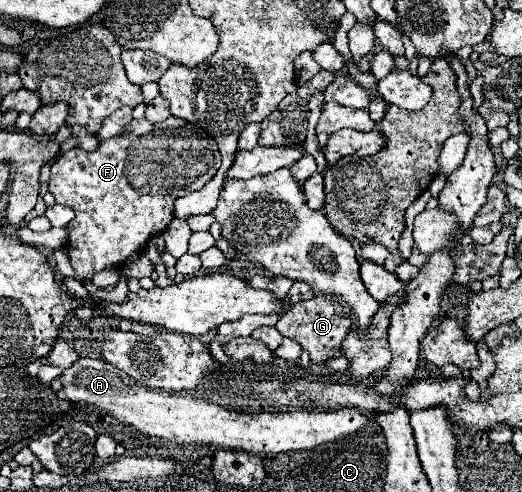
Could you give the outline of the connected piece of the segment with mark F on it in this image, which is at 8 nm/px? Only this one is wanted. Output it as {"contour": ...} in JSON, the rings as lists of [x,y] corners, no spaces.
{"contour":[[[176,116],[166,118],[164,122],[148,122],[132,120],[124,132],[112,140],[100,142],[94,152],[86,152],[82,148],[68,150],[60,156],[58,162],[52,164],[50,176],[50,192],[54,194],[58,204],[74,208],[76,216],[68,224],[70,242],[68,256],[72,260],[72,268],[80,280],[90,280],[96,272],[104,268],[120,268],[132,254],[144,250],[146,242],[164,232],[166,226],[174,218],[174,200],[200,190],[220,168],[220,152],[216,140]]]}

